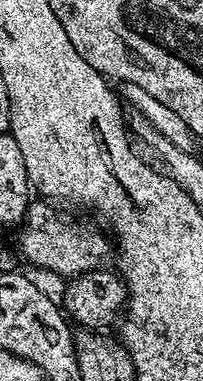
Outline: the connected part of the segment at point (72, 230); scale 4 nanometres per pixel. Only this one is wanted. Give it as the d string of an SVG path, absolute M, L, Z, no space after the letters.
M33 204L29 208L26 224L22 229L24 234L20 237L20 249L24 252L25 259L40 269L48 268L61 273L64 279L71 279L82 273L91 274L96 269L95 265L103 259L103 253L108 247L107 243L94 233L82 237L78 228L56 217L55 211L48 206L51 204L40 204L44 205Z

